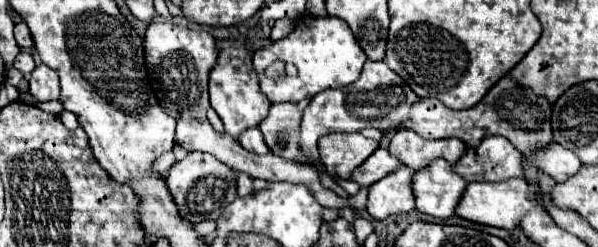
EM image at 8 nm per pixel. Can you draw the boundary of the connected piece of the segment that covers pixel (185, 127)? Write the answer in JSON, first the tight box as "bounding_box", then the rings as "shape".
{"bounding_box":[144,20,368,210],"shape":[[[152,20],[146,36],[144,36],[144,58],[146,58],[146,70],[150,86],[160,102],[160,106],[166,108],[170,116],[176,118],[176,144],[180,144],[188,152],[208,152],[216,156],[220,162],[228,164],[236,172],[246,172],[252,178],[262,180],[274,180],[274,182],[290,182],[290,184],[302,184],[308,186],[310,194],[316,198],[316,202],[324,208],[354,208],[364,210],[366,208],[366,194],[368,188],[360,188],[358,194],[340,198],[336,192],[324,188],[320,184],[320,174],[310,164],[300,162],[288,162],[276,154],[258,156],[248,150],[244,150],[238,140],[232,136],[218,136],[214,128],[210,126],[206,118],[206,110],[210,108],[208,100],[208,74],[218,58],[216,54],[216,40],[212,34],[204,30],[190,30],[186,26],[176,26],[172,22],[164,20]]]}

